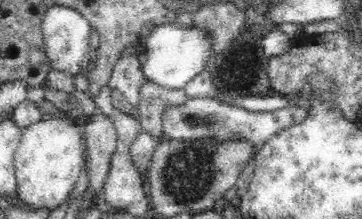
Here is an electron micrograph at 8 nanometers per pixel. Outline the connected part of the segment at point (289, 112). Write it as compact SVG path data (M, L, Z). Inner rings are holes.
M189 98L184 102L180 102L176 106L168 106L163 110L162 138L166 140L211 140L213 143L226 143L227 140L235 140L237 143L247 143L249 148L253 150L253 155L249 158L247 166L244 167L243 173L239 175L239 179L235 183L234 188L237 188L237 196L245 196L249 185L251 184L255 173L256 157L258 152L266 145L275 133L283 131L301 123L307 117L308 110L300 107L288 105L281 109L271 112L251 112L238 106L225 105L217 99L204 98Z

